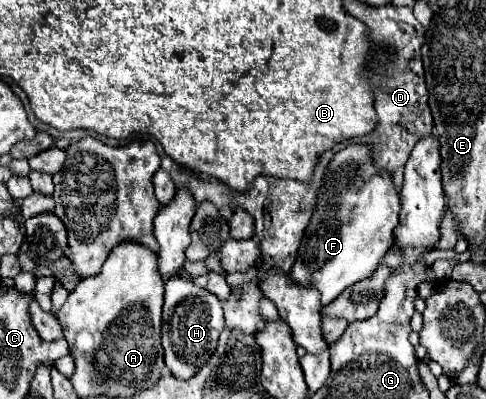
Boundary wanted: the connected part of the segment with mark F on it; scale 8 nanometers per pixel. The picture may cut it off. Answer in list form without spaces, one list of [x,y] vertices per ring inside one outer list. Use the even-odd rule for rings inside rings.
[[[352,144],[346,150],[336,152],[328,166],[328,174],[324,176],[316,212],[292,266],[292,282],[316,288],[322,306],[336,300],[348,286],[370,278],[378,268],[380,258],[392,246],[398,214],[400,198],[392,176],[372,164],[370,146]]]

